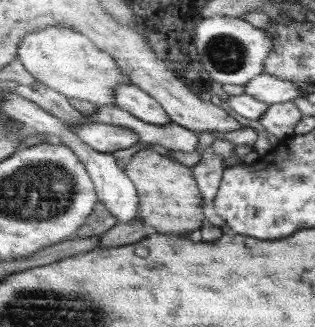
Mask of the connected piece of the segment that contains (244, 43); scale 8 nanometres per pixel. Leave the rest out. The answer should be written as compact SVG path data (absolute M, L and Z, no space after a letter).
M209 17L199 21L195 29L197 56L217 83L245 85L263 71L263 61L274 47L273 36L239 17Z

